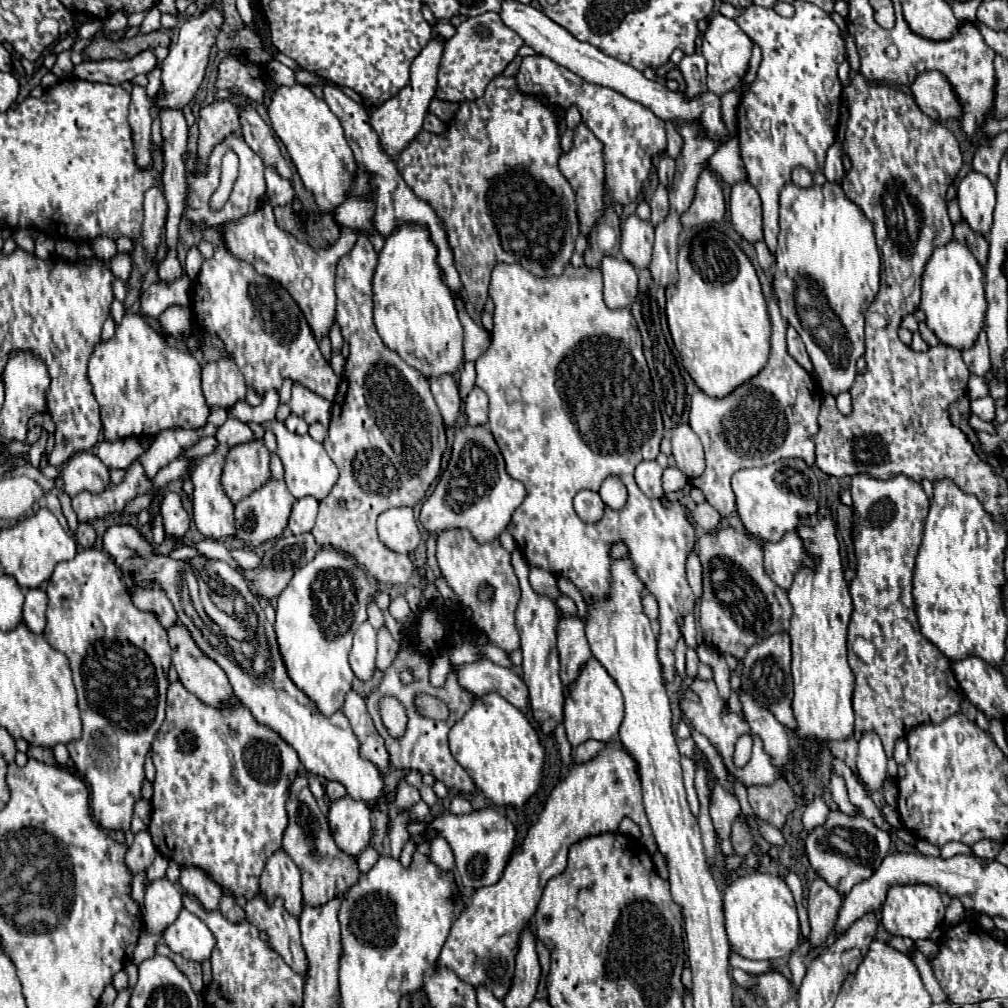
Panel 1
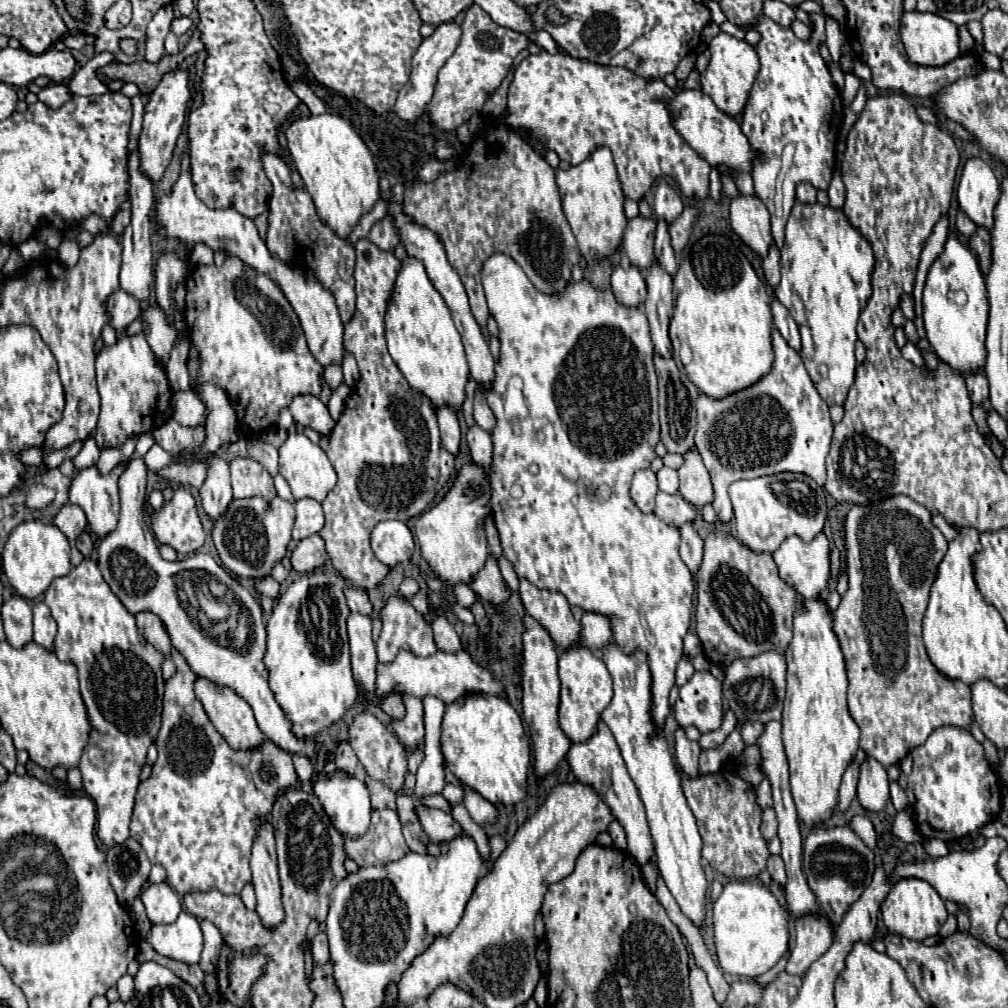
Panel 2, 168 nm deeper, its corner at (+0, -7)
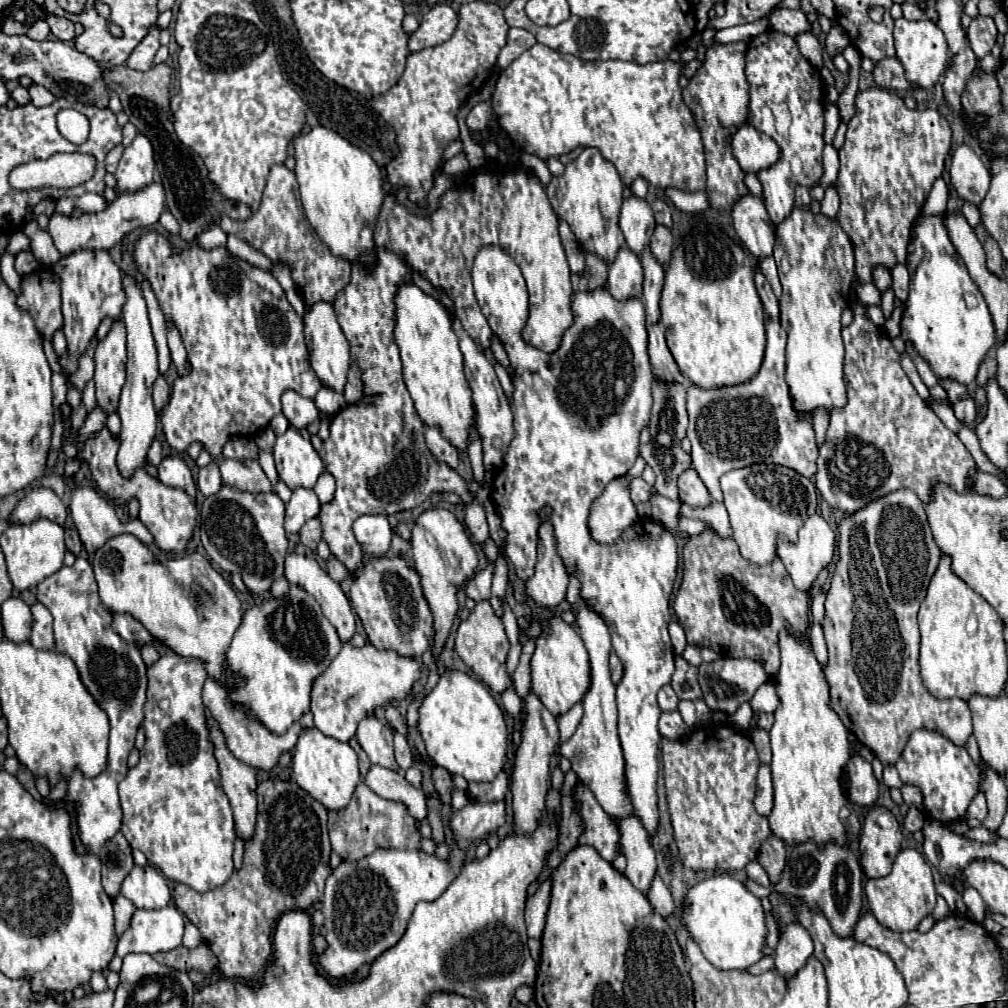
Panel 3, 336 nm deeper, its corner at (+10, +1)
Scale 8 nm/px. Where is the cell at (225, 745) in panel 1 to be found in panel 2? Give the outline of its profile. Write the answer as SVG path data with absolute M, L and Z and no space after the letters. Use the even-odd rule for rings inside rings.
M176 650L172 652L172 660L178 670L166 682L162 728L154 742L158 760L152 766L152 776L138 786L130 836L142 844L150 862L160 862L166 868L168 884L178 894L210 888L216 888L222 894L240 894L242 888L252 882L250 852L258 830L270 818L278 794L296 786L298 776L292 766L292 756L270 740L264 740L260 748L252 750L230 748L208 720L202 704L194 698L194 672Z

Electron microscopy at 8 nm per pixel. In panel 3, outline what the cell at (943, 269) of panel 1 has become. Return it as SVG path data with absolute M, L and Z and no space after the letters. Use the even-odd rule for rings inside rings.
M918 216L918 220L912 224L906 266L910 272L910 292L904 302L900 338L904 342L912 342L914 350L932 366L932 372L936 374L936 378L940 380L950 378L970 386L976 380L980 362L984 360L988 350L996 344L996 332L994 332L994 322L988 312L986 300L982 298L978 286L970 278L962 258L956 254L940 216Z

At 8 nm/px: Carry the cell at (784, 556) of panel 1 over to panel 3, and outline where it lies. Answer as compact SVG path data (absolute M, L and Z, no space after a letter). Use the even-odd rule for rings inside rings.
M814 514L804 522L804 526L798 530L798 542L796 544L786 542L786 540L778 542L778 556L780 556L782 564L786 566L794 586L804 590L804 592L810 590L816 576L832 562L834 550L836 550L836 534L820 514Z

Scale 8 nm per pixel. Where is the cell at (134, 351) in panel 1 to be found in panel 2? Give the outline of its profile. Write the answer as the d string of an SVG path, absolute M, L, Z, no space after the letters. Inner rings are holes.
M142 334L122 336L114 346L104 346L96 356L96 378L102 406L94 440L100 450L116 448L126 438L152 432L172 418L170 380Z

